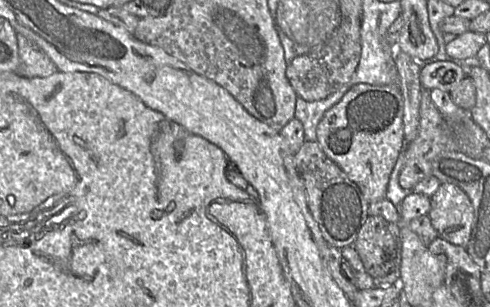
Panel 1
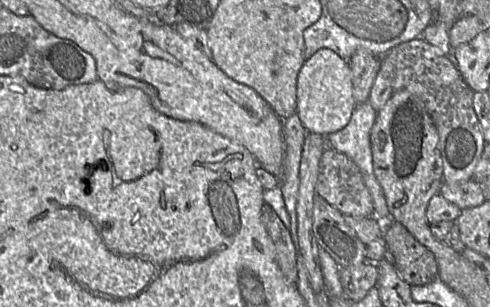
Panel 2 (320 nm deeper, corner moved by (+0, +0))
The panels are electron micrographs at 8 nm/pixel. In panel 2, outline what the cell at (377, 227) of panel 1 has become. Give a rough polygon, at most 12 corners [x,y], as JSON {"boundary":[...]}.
{"boundary":[[397,221],[388,257],[409,285],[439,277],[434,254]]}

